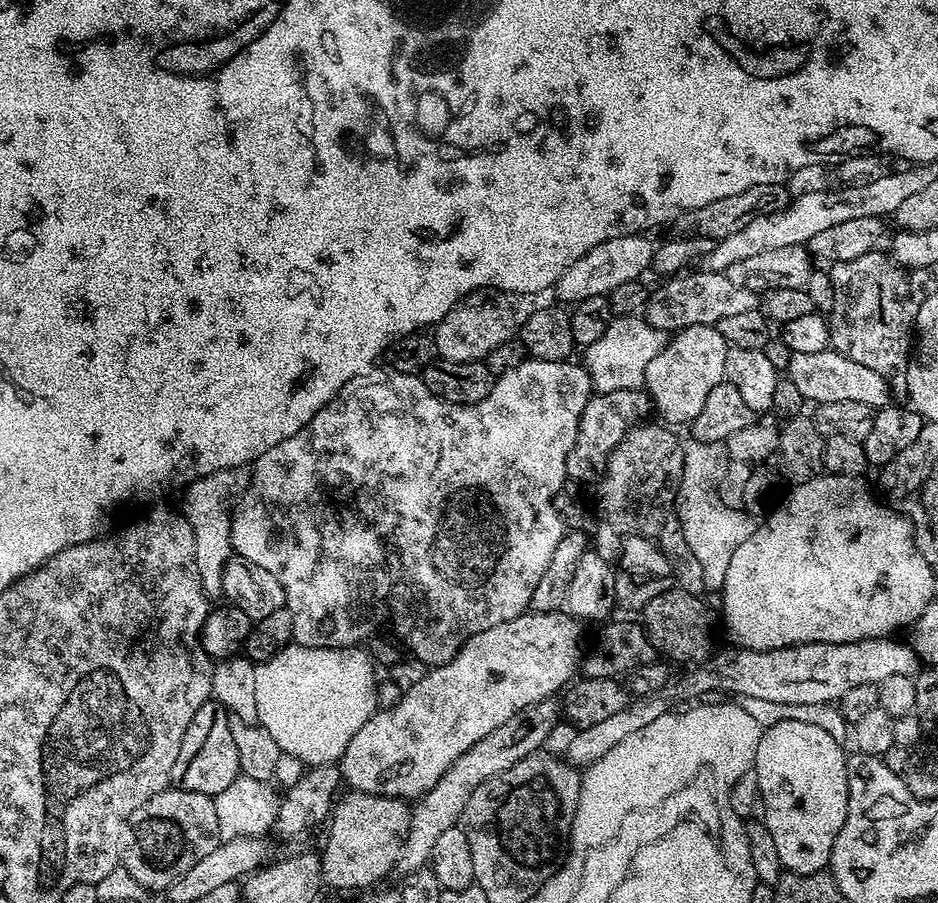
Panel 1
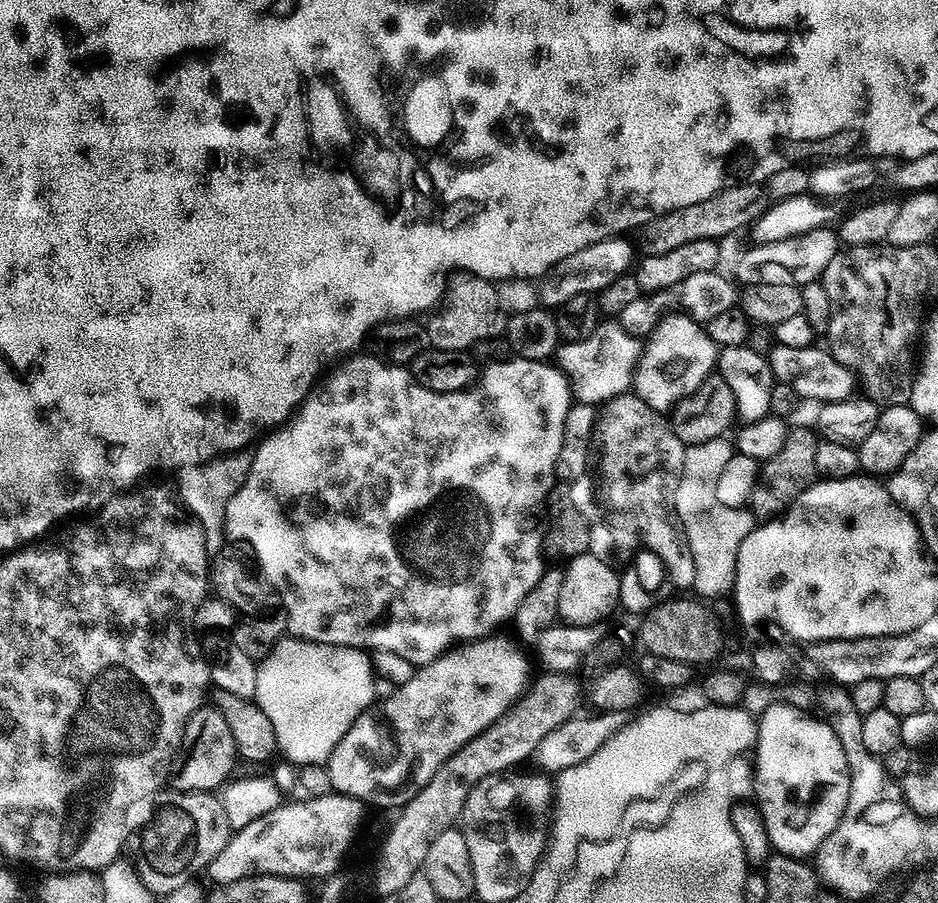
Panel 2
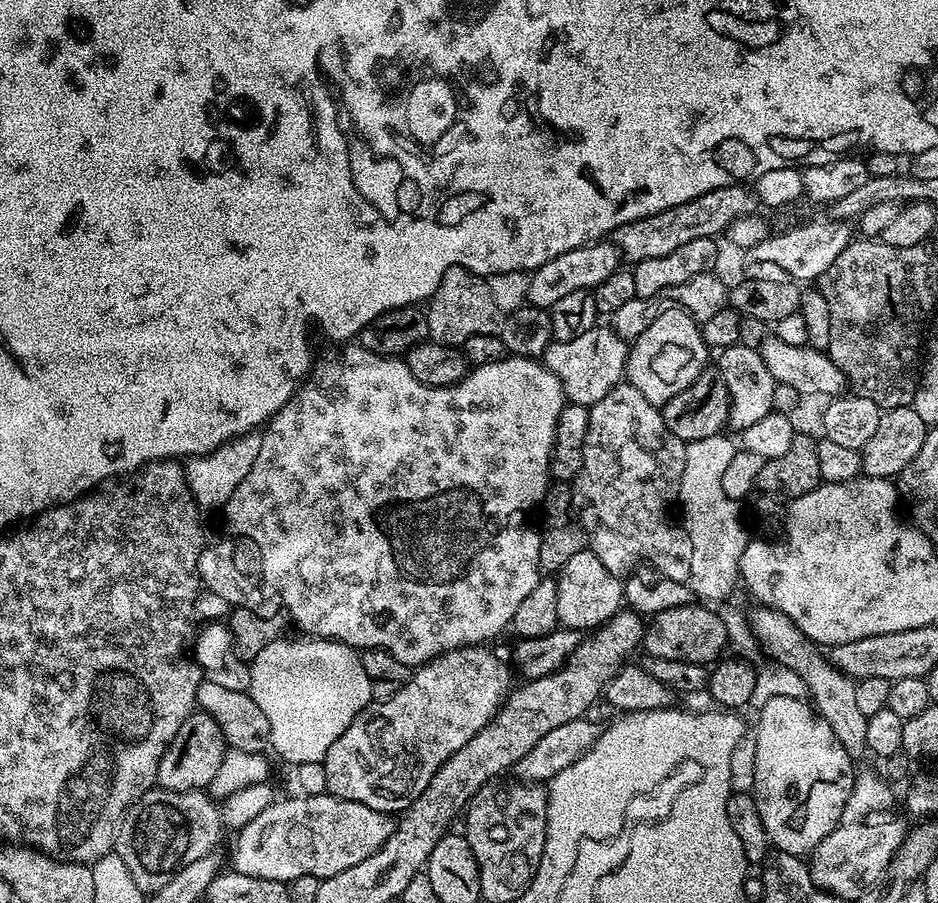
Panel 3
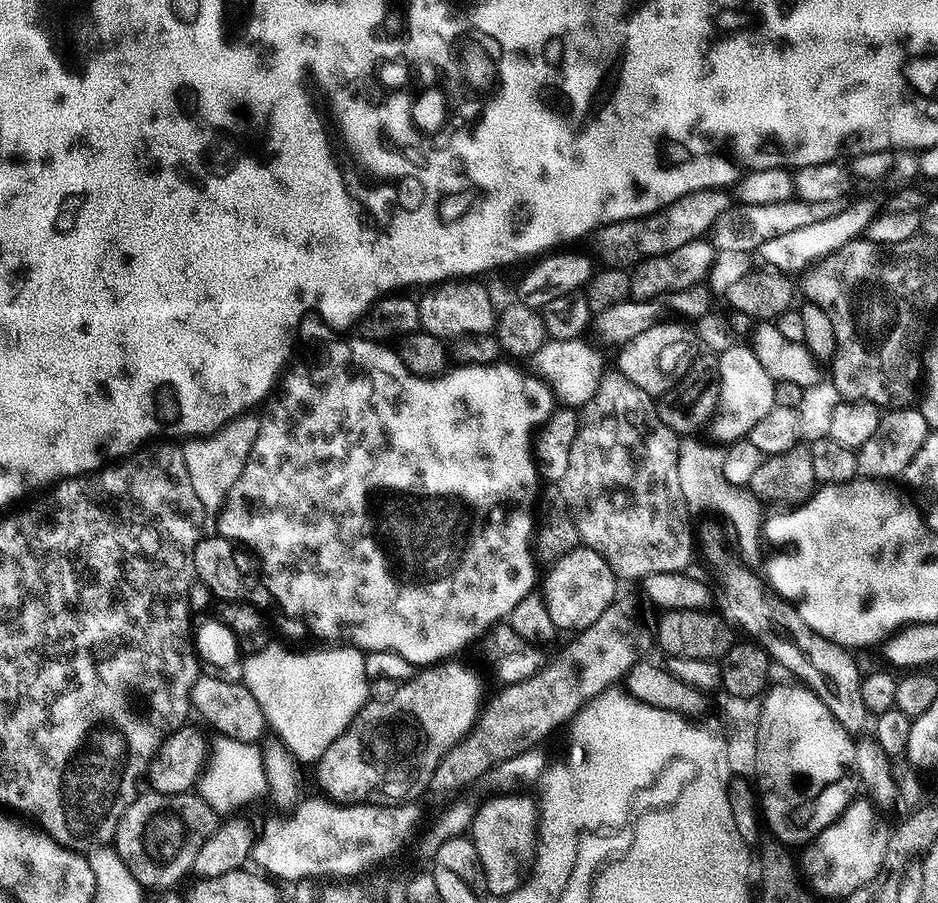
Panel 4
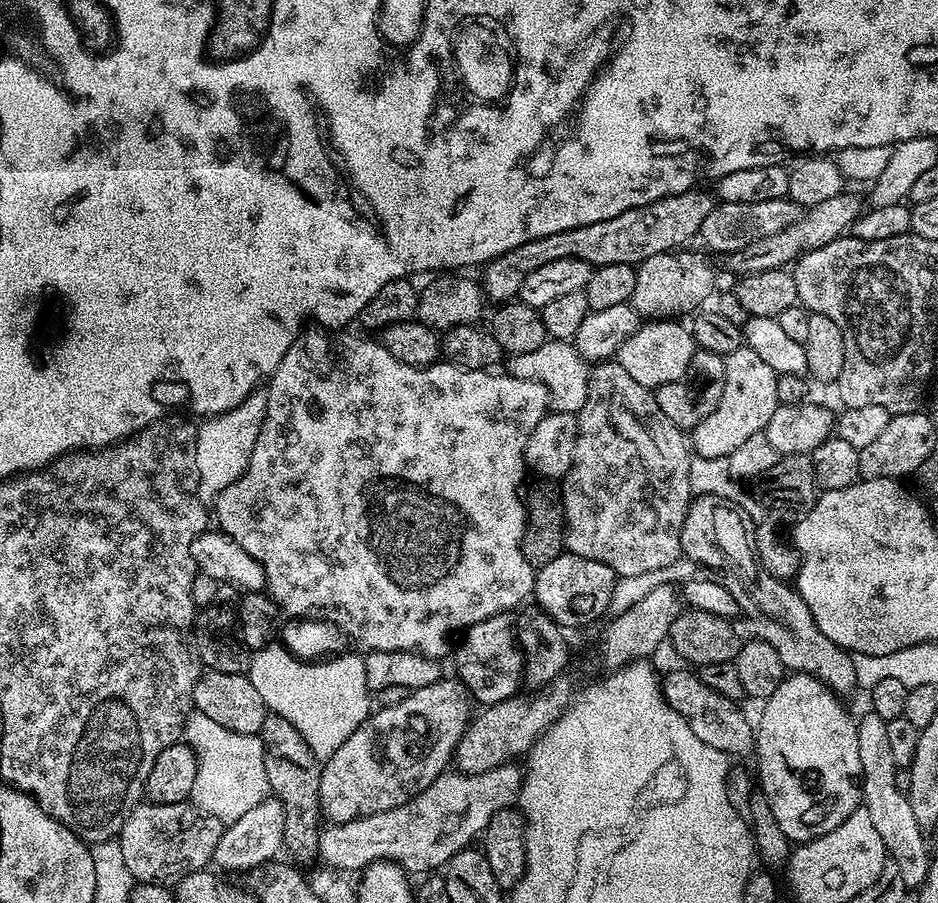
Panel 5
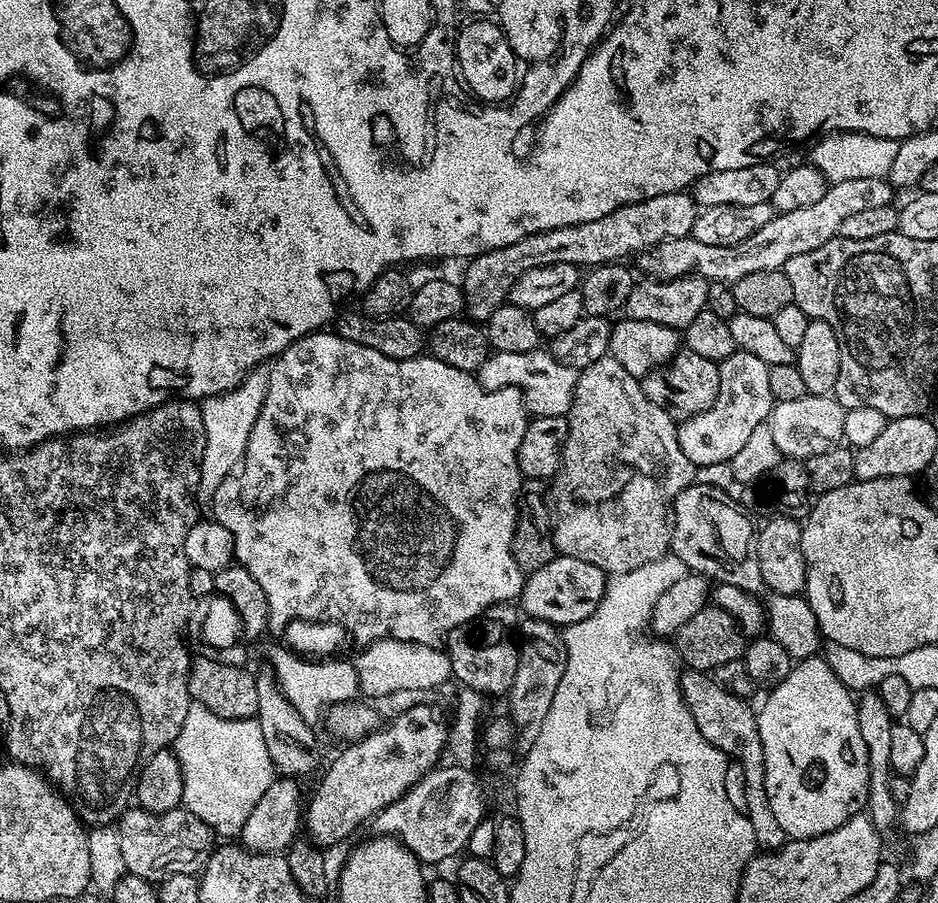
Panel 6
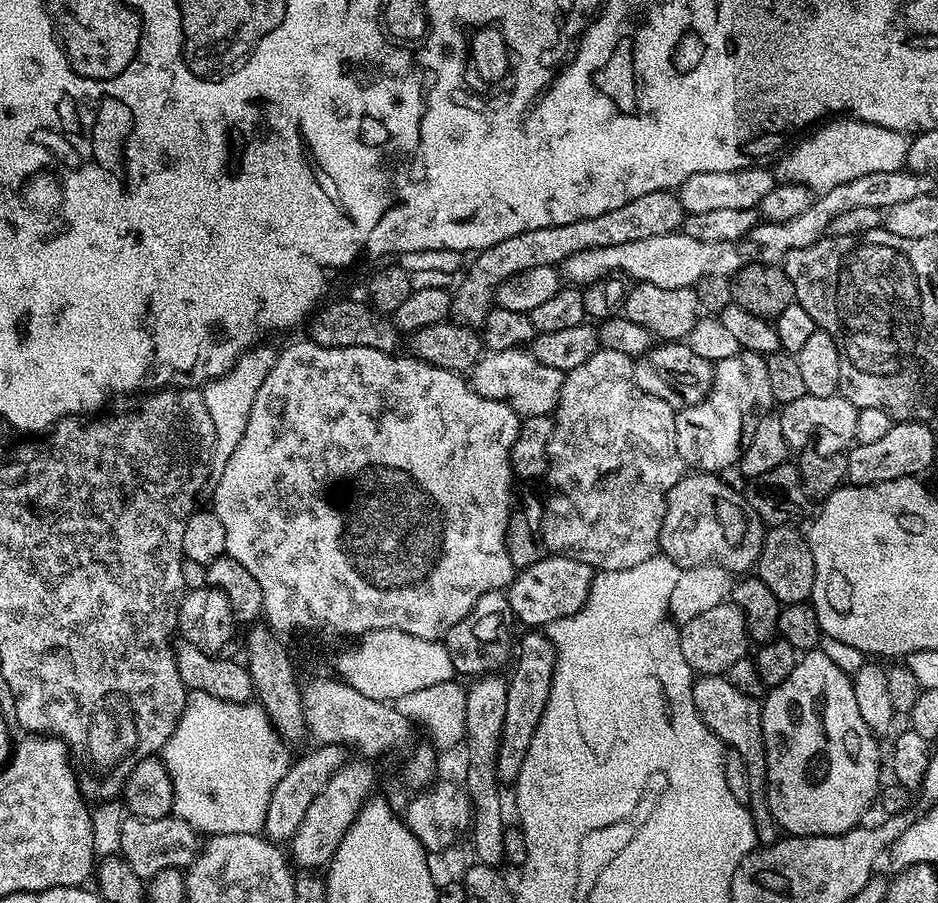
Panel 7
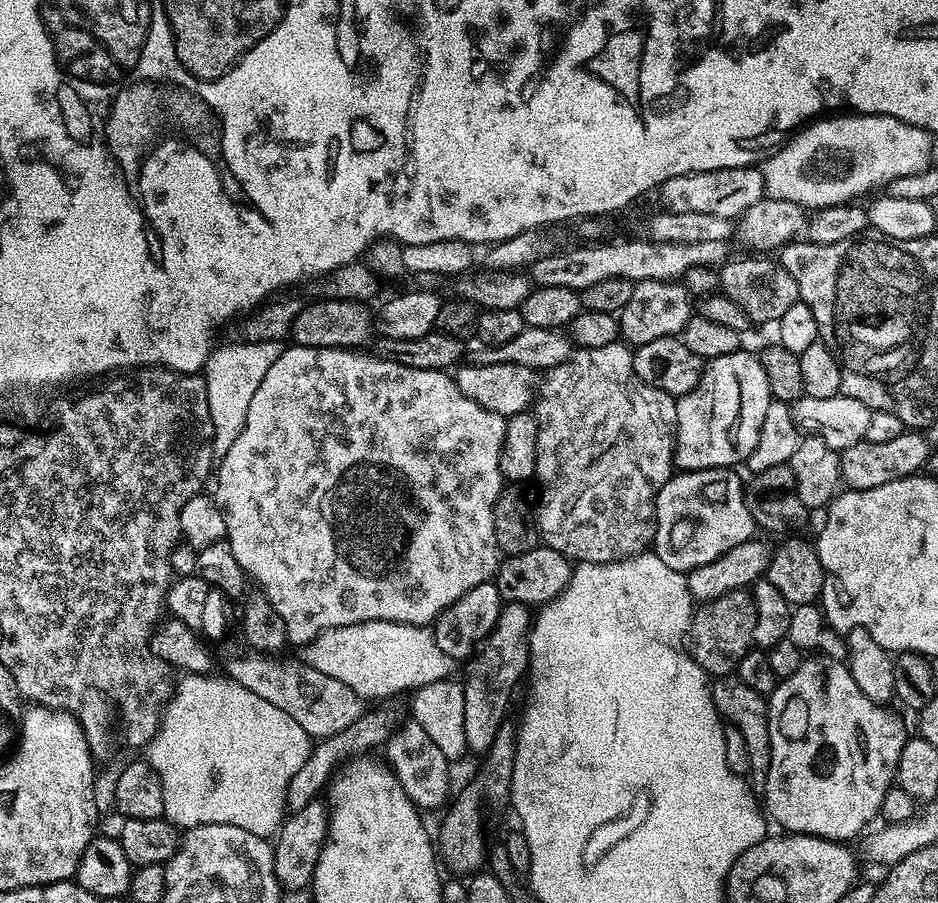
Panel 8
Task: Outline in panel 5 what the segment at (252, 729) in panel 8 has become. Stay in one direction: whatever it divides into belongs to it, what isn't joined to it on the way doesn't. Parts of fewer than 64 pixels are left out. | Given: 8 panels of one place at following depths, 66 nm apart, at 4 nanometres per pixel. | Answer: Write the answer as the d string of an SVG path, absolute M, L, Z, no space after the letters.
M193 711L184 723L183 739L196 755L196 777L190 800L201 812L218 818L227 826L270 796L263 762L263 742L259 735L236 734L234 730L226 730L226 726L218 726L218 722L206 718L206 714Z

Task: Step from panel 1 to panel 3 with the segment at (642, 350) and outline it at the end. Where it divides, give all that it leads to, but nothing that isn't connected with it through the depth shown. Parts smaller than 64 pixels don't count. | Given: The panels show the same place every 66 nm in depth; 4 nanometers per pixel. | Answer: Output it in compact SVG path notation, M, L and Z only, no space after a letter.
M597 326L582 334L582 338L574 338L570 342L557 340L549 343L542 363L558 378L565 397L571 403L591 406L604 398L615 384L625 379L628 349L629 345L611 327Z

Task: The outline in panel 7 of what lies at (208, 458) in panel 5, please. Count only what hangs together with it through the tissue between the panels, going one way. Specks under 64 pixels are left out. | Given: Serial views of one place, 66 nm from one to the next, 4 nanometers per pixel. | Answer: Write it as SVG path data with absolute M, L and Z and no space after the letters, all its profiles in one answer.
M257 346L245 352L237 360L234 367L225 376L219 376L209 384L203 385L206 410L210 410L210 418L214 422L214 450L212 451L211 471L219 474L224 468L224 463L234 454L238 442L242 442L242 434L246 434L246 422L250 422L250 410L254 406L254 398L266 382L266 374L270 374L270 366L274 366L278 352L277 349Z

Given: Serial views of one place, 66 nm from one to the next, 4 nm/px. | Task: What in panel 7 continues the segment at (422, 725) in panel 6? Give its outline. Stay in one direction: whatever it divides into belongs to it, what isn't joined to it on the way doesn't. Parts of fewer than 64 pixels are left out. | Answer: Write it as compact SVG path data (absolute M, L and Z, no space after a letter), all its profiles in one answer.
M353 759L344 768L338 770L306 810L306 816L290 839L290 846L292 846L290 860L297 869L323 869L338 850L346 830L350 828L354 818L360 812L360 807L375 793L372 791L376 788L376 772L370 765L363 764L368 762L360 760Z

